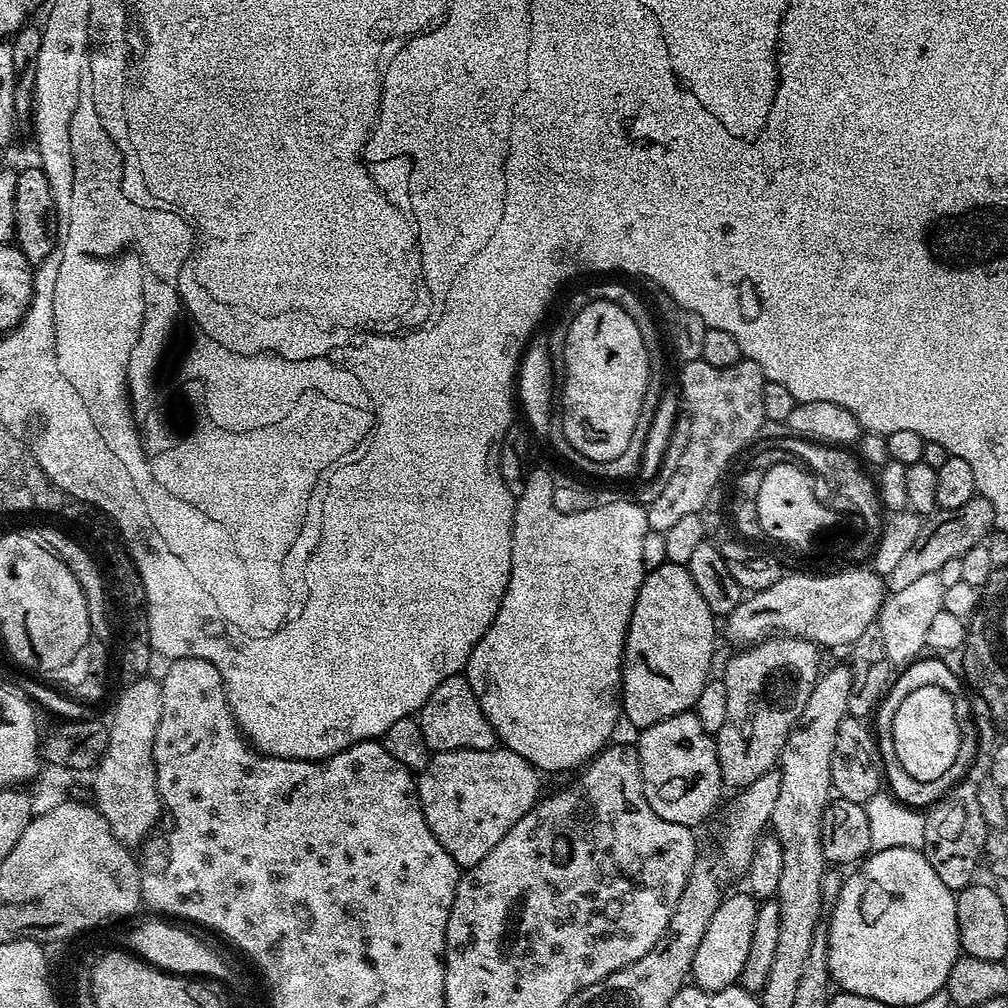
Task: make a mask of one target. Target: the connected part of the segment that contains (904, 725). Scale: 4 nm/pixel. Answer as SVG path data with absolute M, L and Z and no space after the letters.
M920 688L920 692L912 692L912 696L904 700L904 708L897 710L896 752L900 752L904 768L908 768L912 776L920 776L920 780L932 780L932 776L943 780L951 768L957 767L954 706L948 701L948 696L940 692L940 688Z

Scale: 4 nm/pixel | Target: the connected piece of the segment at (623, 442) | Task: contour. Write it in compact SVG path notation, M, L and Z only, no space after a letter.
M599 299L587 301L570 322L563 361L564 417L559 417L558 423L564 428L566 438L579 454L596 463L616 460L633 437L649 379L645 342L642 342L637 323L626 314L626 310L622 310L622 306L614 302Z

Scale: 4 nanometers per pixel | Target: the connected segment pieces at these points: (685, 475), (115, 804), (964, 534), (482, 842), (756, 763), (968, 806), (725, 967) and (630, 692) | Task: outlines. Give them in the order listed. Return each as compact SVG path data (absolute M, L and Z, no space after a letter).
M740 359L734 366L719 368L705 360L690 360L680 372L682 404L690 418L690 442L678 462L678 471L670 477L670 483L659 498L647 505L648 527L653 532L668 532L674 522L686 518L686 514L703 513L709 507L712 491L720 484L724 471L732 459L760 435L764 422L762 390L765 378L753 360Z
M151 683L136 684L131 691L119 691L114 700L117 709L116 722L107 725L112 737L112 747L94 769L92 780L94 803L100 813L110 822L114 838L129 846L139 845L145 829L162 813L160 795L156 785L156 759L151 748L156 716L159 716L160 697Z
M979 494L970 498L963 506L958 506L954 510L939 509L924 520L922 530L918 534L918 542L910 546L909 552L890 570L886 577L886 588L889 593L902 590L905 586L910 586L910 582L915 582L917 578L922 578L922 574L934 574L940 572L946 562L960 560L966 550L974 546L985 543L996 528L996 515L994 506L985 496Z
M497 746L490 750L450 750L433 755L432 761L424 767L418 776L418 791L422 814L426 818L426 826L430 826L430 834L438 838L438 846L454 858L456 867L467 870L474 867L502 838L506 838L506 830L525 816L541 799L541 773L526 758L514 754L514 750Z
M779 635L737 651L737 656L729 658L722 673L726 686L726 722L722 722L722 730L714 736L720 778L727 787L729 784L732 790L745 788L750 786L750 782L754 782L754 778L762 778L762 774L777 767L780 752L786 746L788 736L794 730L802 710L806 710L810 690L814 690L816 681L822 675L820 652L821 649L808 640Z
M957 783L952 791L945 792L935 804L927 809L924 816L923 854L934 866L934 874L946 882L953 890L965 888L973 883L972 871L984 852L984 843L988 840L990 829L983 820L981 807L978 806L978 794L975 783Z
M741 890L737 896L725 895L720 901L714 918L694 954L690 980L693 985L707 992L717 992L731 988L739 981L742 966L746 966L746 953L750 951L750 937L754 934L754 918L758 904L747 891Z
M663 564L645 575L634 602L634 610L628 627L628 640L624 644L624 667L622 669L622 716L626 721L643 730L671 716L691 712L702 694L702 686L710 679L712 655L716 652L718 620L706 606L690 570L682 564Z

